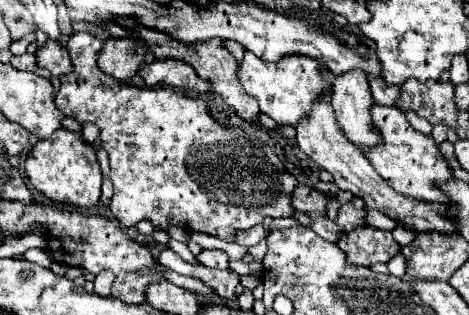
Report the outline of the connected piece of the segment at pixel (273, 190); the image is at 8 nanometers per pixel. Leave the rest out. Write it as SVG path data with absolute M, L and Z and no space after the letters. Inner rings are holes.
M88 32L72 34L66 50L74 70L60 76L56 108L64 116L72 116L78 122L94 122L100 128L102 148L110 156L110 178L114 184L110 210L122 226L136 226L140 220L148 218L158 230L180 226L184 230L206 232L220 240L234 242L236 232L262 224L266 216L286 218L294 214L290 194L298 186L298 180L286 172L270 146L250 142L240 128L216 124L202 100L192 100L164 88L132 86L100 72L100 68L96 68L100 44L104 42Z

